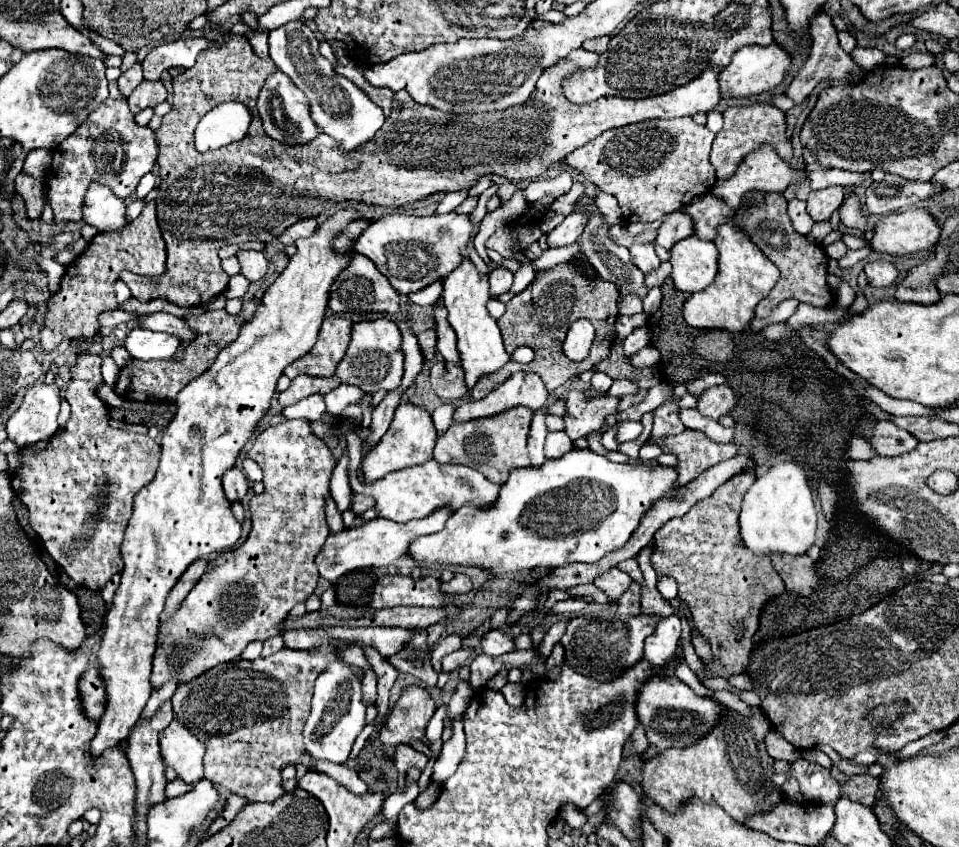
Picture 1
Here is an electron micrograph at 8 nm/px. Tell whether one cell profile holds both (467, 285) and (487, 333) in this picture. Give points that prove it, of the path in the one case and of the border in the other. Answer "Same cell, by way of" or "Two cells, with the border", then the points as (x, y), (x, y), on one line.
Same cell, by way of (471, 303)

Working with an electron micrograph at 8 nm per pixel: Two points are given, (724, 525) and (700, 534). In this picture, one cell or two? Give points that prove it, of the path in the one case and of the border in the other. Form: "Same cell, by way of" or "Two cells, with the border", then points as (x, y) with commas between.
Same cell, by way of (711, 529)

